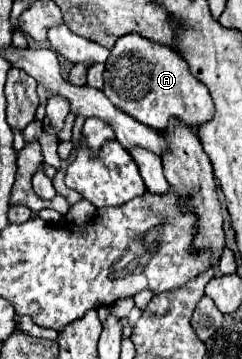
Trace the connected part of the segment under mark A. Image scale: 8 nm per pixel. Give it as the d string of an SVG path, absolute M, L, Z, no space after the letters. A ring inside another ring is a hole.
M121 35L115 41L115 47L111 49L111 55L105 63L103 81L103 93L115 107L157 131L165 129L171 117L179 117L187 125L197 127L209 121L215 111L211 93L203 83L199 83L199 79L189 73L187 61L173 47L151 43L151 39L143 39L143 35ZM123 63L125 71L119 69L115 73L115 67L121 67Z

